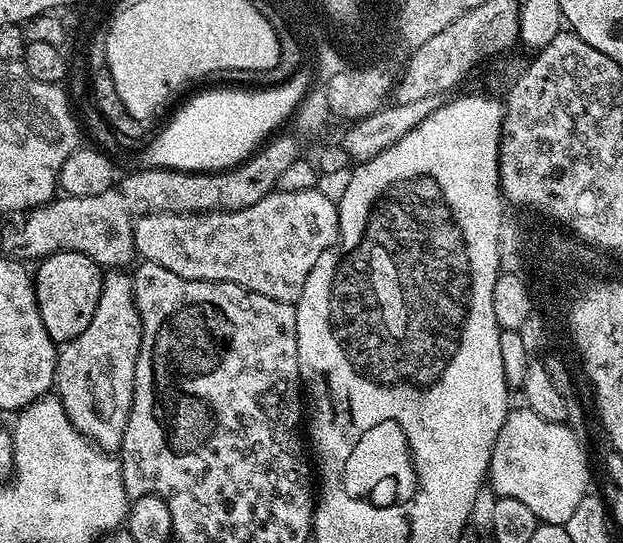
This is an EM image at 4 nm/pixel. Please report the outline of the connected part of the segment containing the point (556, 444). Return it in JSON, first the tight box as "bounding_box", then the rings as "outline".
{"bounding_box":[485,406,591,526],"outline":[[[520,406],[520,408],[512,407],[508,411],[505,422],[495,439],[493,454],[485,476],[496,496],[507,502],[512,500],[525,502],[525,506],[533,510],[535,519],[544,524],[565,526],[569,518],[573,518],[573,510],[577,510],[581,498],[588,495],[587,479],[590,478],[591,472],[587,469],[587,456],[583,453],[583,444],[575,437],[571,426],[566,423],[546,421],[533,409]]]}

